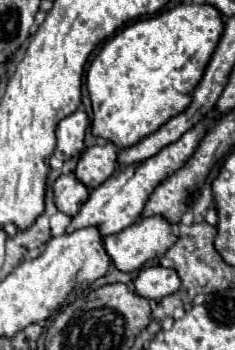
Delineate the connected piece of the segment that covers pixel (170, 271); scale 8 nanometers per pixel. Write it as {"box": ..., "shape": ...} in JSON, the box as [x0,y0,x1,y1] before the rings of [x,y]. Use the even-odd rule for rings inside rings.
{"box":[134,266,180,298],"shape":[[[150,266],[142,268],[134,280],[134,288],[144,298],[164,298],[180,288],[180,278],[174,268]]]}

